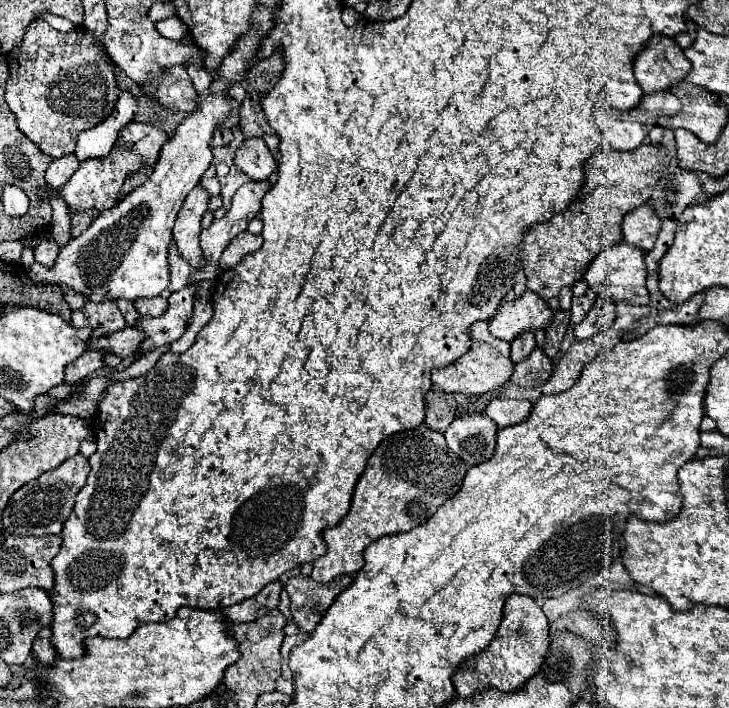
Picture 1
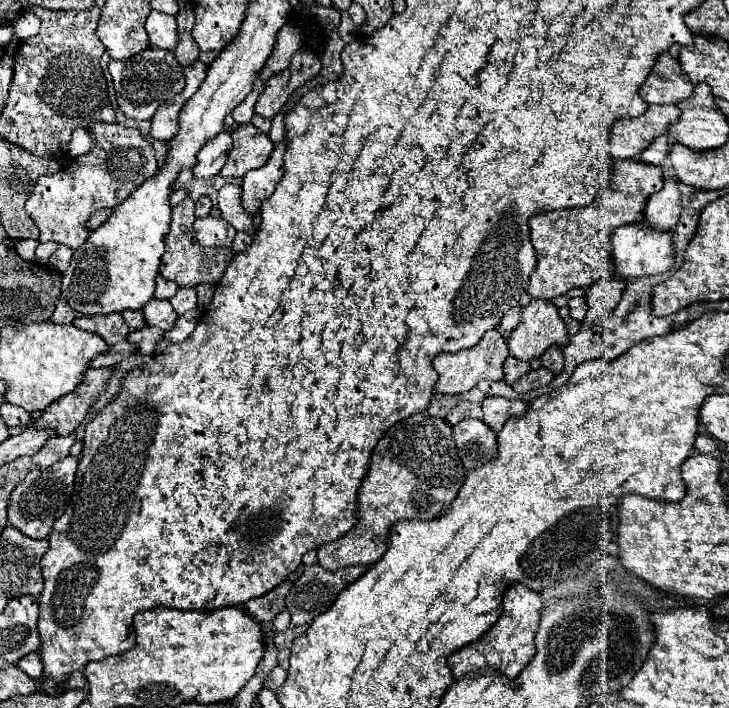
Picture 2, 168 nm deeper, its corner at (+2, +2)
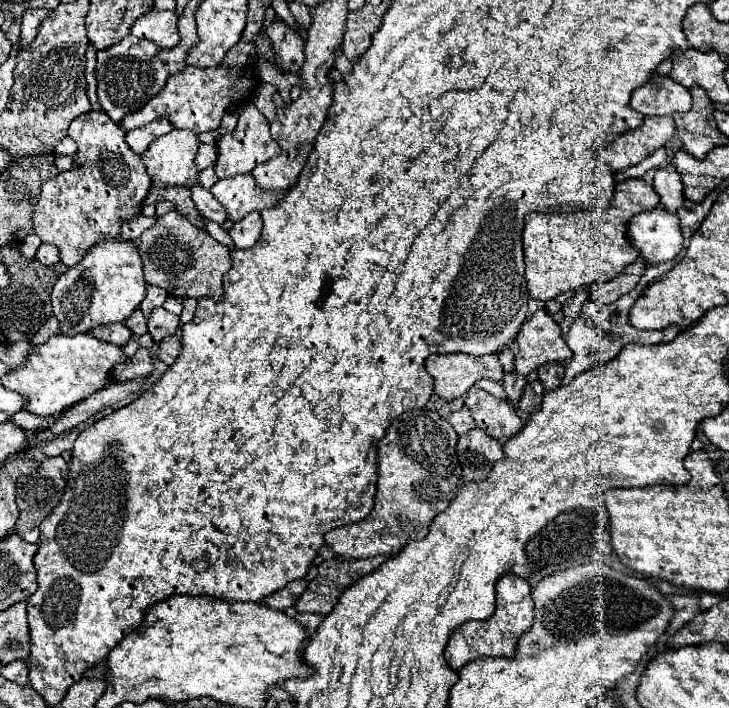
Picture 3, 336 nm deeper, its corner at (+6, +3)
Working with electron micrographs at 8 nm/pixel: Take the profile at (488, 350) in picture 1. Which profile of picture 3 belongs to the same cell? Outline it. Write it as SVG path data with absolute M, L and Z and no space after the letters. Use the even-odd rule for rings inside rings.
M466 353L430 355L424 367L434 379L434 393L448 401L466 395L478 379L500 381L504 377L498 355L482 355L482 359Z

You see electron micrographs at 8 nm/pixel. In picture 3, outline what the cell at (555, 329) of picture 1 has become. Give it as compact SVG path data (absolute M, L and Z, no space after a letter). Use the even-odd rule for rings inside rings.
M548 363L538 369L538 381L544 385L546 391L554 391L562 385L564 365L562 363Z

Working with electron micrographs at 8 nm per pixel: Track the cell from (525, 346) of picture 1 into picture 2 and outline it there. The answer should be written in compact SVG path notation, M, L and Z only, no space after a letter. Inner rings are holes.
M508 356L506 362L504 362L504 374L506 374L504 382L512 384L516 378L520 378L522 374L526 374L528 370L530 370L530 362L514 358L514 356Z

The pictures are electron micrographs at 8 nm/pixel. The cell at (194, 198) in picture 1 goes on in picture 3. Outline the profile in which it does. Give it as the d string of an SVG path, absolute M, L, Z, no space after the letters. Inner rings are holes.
M174 209L146 229L138 239L138 253L142 257L144 281L162 287L172 297L194 297L222 301L222 275L230 269L230 249L214 241L204 229L196 229L188 219L180 217Z

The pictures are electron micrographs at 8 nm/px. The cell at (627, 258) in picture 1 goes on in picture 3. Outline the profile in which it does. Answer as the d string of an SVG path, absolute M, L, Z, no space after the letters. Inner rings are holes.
M656 207L632 217L628 237L648 265L674 259L682 249L682 231L676 213Z

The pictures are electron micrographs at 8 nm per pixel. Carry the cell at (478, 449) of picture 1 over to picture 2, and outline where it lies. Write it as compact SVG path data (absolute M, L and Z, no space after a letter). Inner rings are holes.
M464 418L452 426L454 442L468 470L486 464L496 454L496 434L482 420Z

